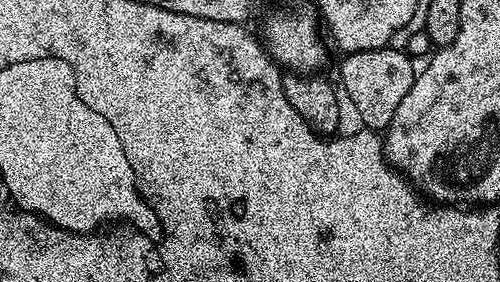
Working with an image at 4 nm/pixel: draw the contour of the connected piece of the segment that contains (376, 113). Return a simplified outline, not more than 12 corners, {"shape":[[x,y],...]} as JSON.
{"shape":[[397,45],[351,51],[341,63],[362,128],[391,125],[417,80]]}

